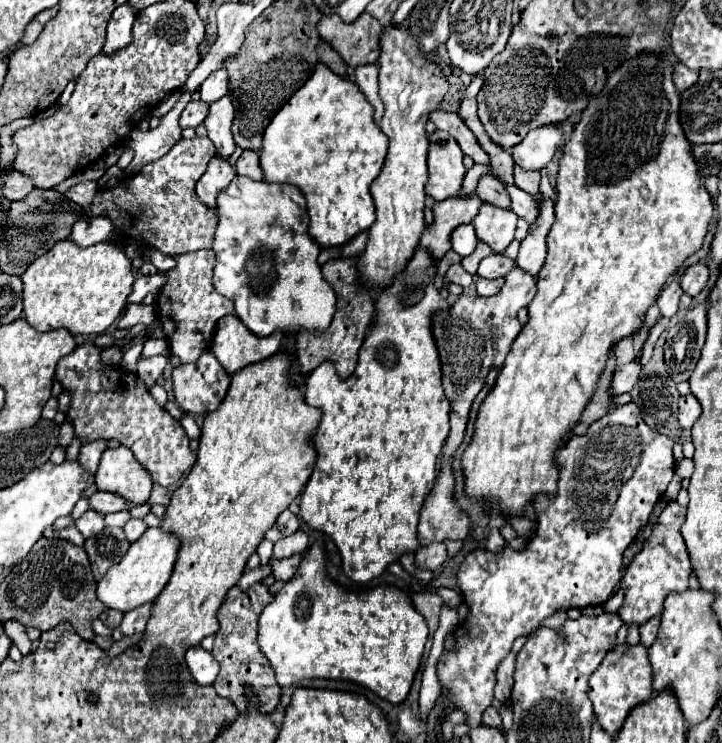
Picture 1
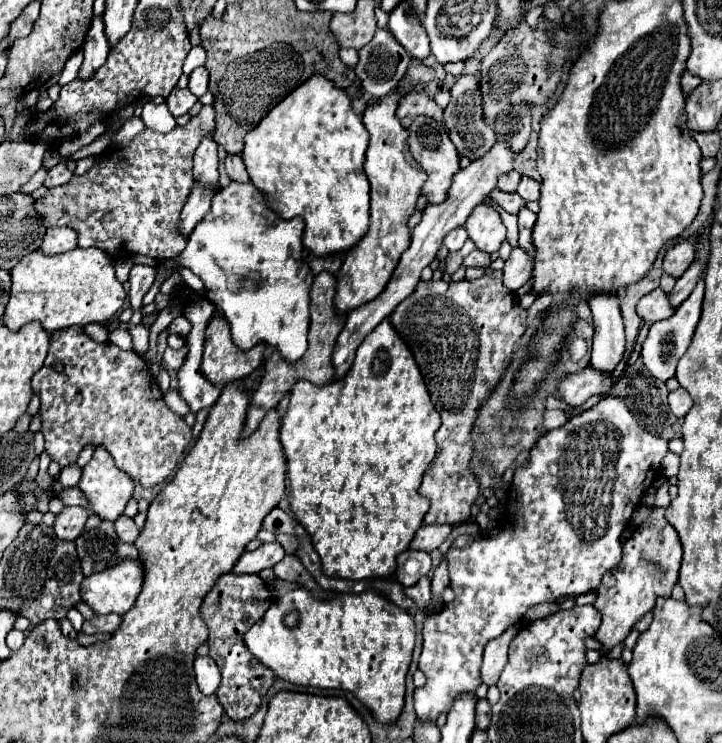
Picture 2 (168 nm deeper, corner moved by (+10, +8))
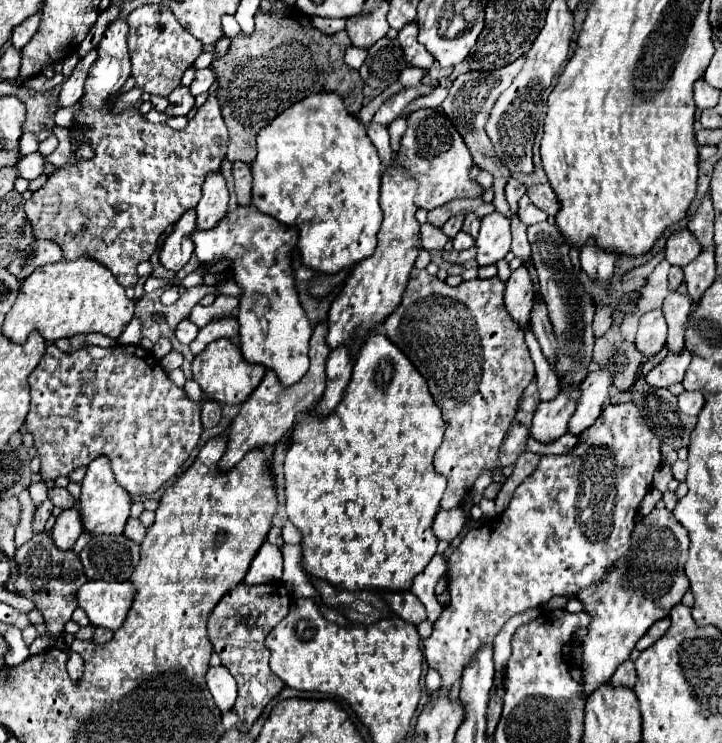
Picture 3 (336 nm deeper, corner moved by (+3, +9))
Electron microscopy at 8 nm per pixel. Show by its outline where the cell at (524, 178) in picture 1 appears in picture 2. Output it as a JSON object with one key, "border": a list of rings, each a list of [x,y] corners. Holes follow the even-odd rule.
{"border":[[[522,177],[520,185],[518,185],[518,193],[526,201],[536,201],[536,199],[540,199],[540,183],[534,181],[532,177]]]}

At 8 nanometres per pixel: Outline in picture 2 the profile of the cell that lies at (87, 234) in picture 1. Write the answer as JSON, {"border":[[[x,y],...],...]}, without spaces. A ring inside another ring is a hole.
{"border":[[[50,227],[42,241],[42,251],[48,255],[64,253],[76,247],[76,231],[72,227]]]}

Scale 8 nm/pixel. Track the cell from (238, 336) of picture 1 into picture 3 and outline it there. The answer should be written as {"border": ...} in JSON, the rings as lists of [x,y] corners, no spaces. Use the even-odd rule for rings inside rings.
{"border":[[[229,338],[211,342],[193,360],[193,380],[201,386],[203,396],[221,404],[243,404],[249,398],[249,394],[259,386],[263,376],[265,376],[265,368],[247,364],[245,358],[241,356],[239,346]]]}

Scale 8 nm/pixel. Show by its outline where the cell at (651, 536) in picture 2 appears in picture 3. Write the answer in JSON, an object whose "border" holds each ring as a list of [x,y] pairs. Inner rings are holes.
{"border":[[[667,508],[651,510],[643,516],[631,534],[629,552],[611,566],[603,582],[595,588],[579,590],[577,600],[583,602],[583,612],[591,616],[587,636],[583,640],[583,662],[581,662],[581,694],[589,696],[599,686],[607,684],[619,664],[629,660],[639,638],[651,628],[655,620],[665,618],[671,606],[679,604],[683,594],[689,590],[689,580],[683,572],[687,562],[689,536],[687,530],[673,518]]]}

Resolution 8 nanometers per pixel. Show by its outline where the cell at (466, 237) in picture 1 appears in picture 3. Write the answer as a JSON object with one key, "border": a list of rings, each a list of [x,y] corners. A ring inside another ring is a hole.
{"border":[[[459,232],[455,238],[453,238],[453,246],[455,246],[455,250],[467,250],[467,248],[471,248],[475,244],[475,240],[467,234],[467,232]]]}

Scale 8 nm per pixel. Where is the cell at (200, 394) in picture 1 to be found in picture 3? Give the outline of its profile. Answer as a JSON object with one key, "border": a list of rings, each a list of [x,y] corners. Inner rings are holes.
{"border":[[[205,400],[203,402],[203,410],[201,410],[201,420],[203,420],[203,428],[213,428],[221,418],[221,404]]]}

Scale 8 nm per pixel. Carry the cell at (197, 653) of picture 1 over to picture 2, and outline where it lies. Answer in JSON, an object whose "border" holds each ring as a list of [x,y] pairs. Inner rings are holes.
{"border":[[[196,657],[194,659],[196,683],[204,695],[212,695],[220,685],[220,671],[212,657]]]}

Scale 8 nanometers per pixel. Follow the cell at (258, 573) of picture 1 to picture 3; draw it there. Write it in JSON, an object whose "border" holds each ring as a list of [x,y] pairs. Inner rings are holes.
{"border":[[[263,542],[259,548],[257,556],[253,558],[249,572],[245,576],[247,586],[257,586],[257,584],[267,584],[267,582],[279,582],[283,572],[283,554],[277,546]]]}

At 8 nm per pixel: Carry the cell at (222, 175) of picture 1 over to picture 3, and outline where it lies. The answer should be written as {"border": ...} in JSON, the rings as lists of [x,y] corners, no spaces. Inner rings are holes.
{"border":[[[189,209],[181,218],[179,222],[175,224],[175,230],[167,236],[165,240],[165,246],[159,254],[159,264],[167,270],[181,270],[191,254],[193,254],[193,242],[189,240],[189,234],[197,228],[195,226],[195,220],[197,220],[197,214],[195,209]]]}

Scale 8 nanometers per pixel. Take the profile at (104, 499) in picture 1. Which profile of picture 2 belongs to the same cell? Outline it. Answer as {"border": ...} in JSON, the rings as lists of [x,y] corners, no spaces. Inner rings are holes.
{"border":[[[78,487],[64,489],[62,493],[58,493],[58,497],[64,501],[64,505],[82,505],[82,507],[88,507],[88,499],[84,499],[84,493]]]}

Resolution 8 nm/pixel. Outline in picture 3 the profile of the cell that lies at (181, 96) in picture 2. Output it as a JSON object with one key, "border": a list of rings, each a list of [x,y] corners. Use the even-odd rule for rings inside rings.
{"border":[[[177,86],[169,96],[169,106],[165,110],[167,116],[187,116],[187,112],[193,108],[195,104],[195,98],[191,96],[189,88],[187,86]]]}

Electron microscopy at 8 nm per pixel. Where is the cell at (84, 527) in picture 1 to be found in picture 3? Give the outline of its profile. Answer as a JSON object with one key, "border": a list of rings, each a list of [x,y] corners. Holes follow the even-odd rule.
{"border":[[[69,508],[57,516],[55,526],[51,528],[51,538],[55,546],[59,546],[61,550],[71,550],[81,532],[83,532],[83,524],[79,518],[79,510]]]}

